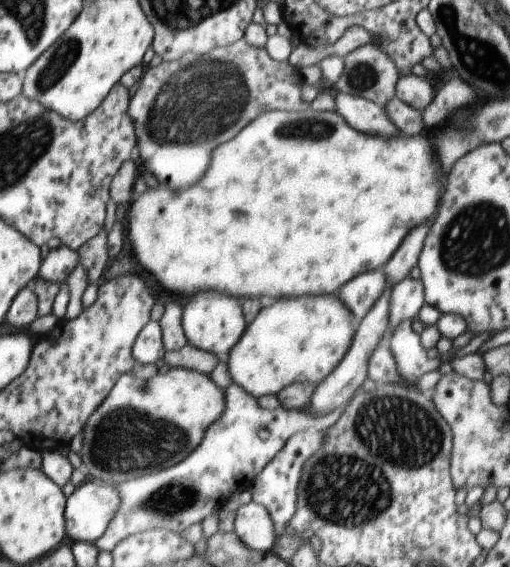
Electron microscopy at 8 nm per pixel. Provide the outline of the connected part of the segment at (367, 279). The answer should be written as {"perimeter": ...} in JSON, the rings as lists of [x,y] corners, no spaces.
{"perimeter":[[[379,268],[357,274],[351,281],[341,285],[335,293],[337,298],[341,298],[341,304],[353,314],[355,321],[358,321],[383,294],[383,288],[385,288],[385,276],[382,268]]]}

